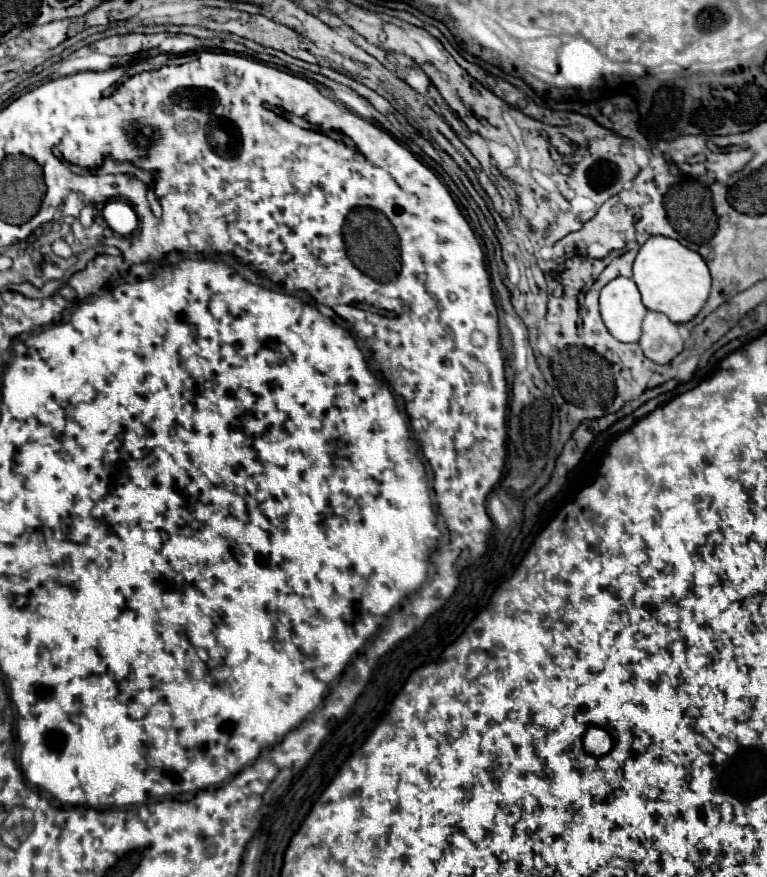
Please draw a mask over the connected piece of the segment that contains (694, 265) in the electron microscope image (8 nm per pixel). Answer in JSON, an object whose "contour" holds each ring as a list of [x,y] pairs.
{"contour":[[[651,236],[639,248],[633,264],[633,282],[641,292],[645,308],[663,312],[675,324],[685,324],[695,318],[697,312],[705,306],[711,290],[711,274],[701,254],[667,236]]]}

